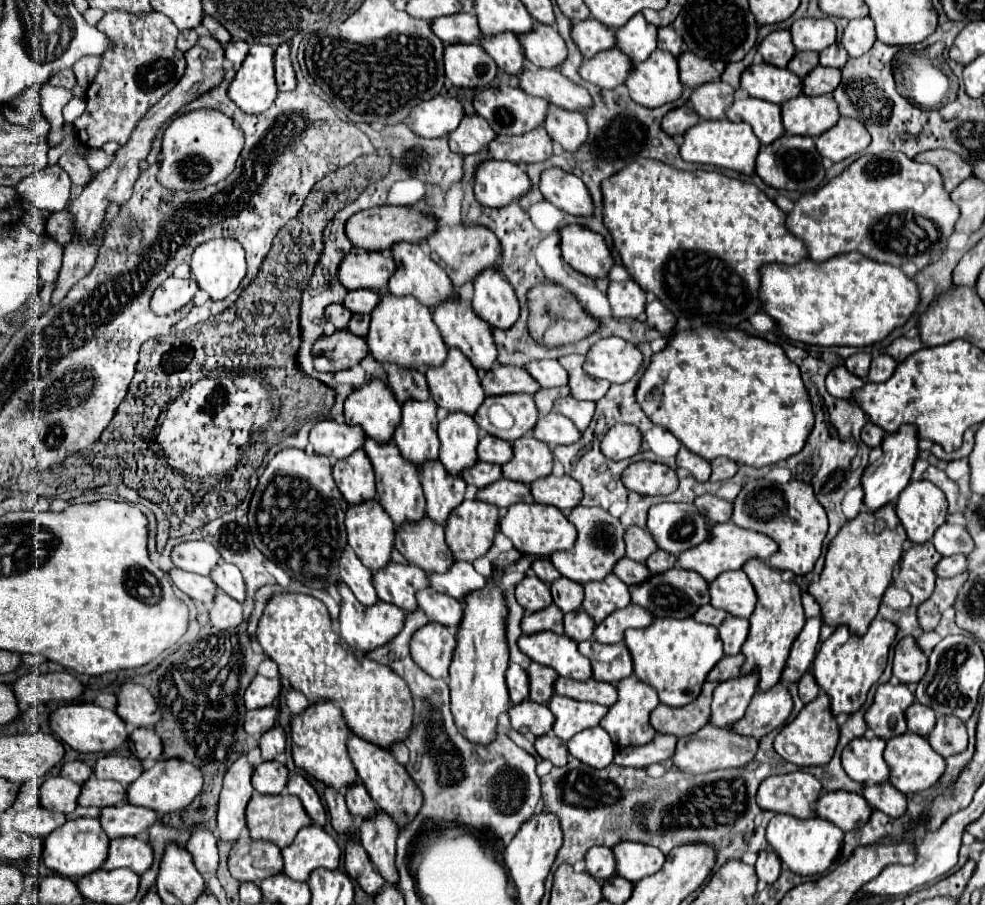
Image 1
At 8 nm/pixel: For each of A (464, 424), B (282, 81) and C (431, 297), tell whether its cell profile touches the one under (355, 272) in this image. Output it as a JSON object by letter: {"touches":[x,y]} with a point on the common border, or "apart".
{"A":"apart","B":"apart","C":{"touches":[394,270]}}

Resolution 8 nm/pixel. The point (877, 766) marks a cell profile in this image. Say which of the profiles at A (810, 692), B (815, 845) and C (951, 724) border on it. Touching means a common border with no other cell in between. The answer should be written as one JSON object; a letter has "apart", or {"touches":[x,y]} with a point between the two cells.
{"A":"apart","B":"apart","C":"apart"}

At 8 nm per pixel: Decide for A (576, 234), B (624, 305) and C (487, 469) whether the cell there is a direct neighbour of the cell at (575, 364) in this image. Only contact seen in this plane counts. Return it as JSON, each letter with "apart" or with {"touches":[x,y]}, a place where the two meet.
{"A":"apart","B":"apart","C":"apart"}

